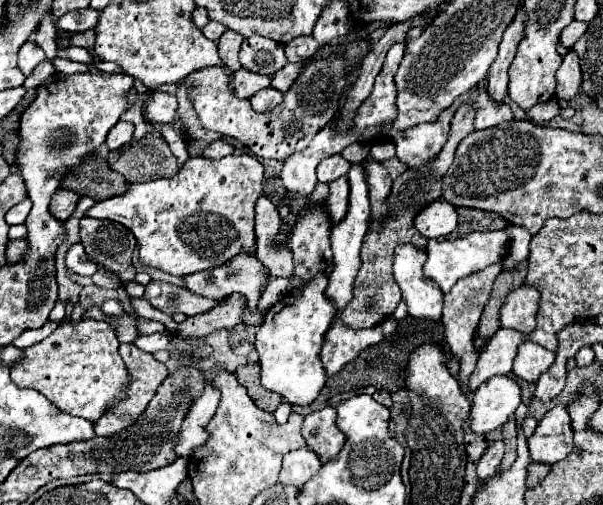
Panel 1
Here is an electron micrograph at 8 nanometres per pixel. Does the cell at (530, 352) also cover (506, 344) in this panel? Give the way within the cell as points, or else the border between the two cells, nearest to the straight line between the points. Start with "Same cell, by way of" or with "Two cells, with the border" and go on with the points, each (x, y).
Two cells, with the border (512, 373), (513, 362), (517, 355), (517, 348), (520, 346), (520, 343), (522, 343), (522, 341), (526, 340), (526, 338)

